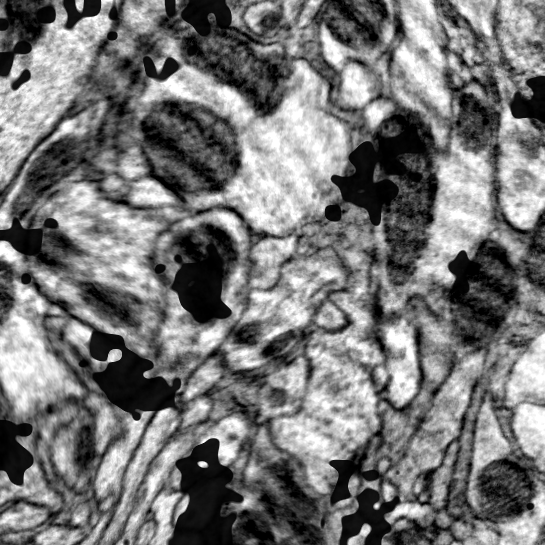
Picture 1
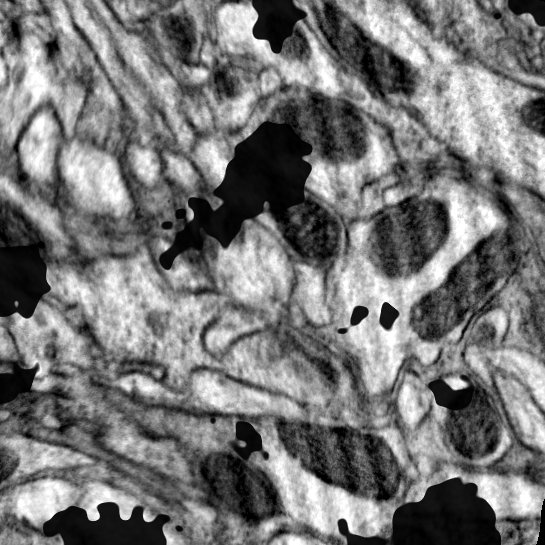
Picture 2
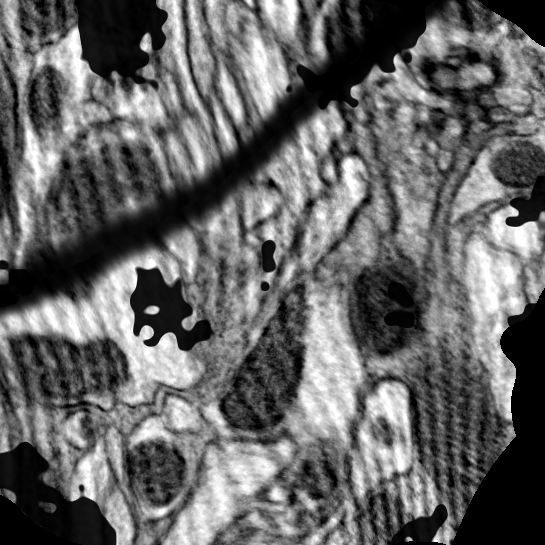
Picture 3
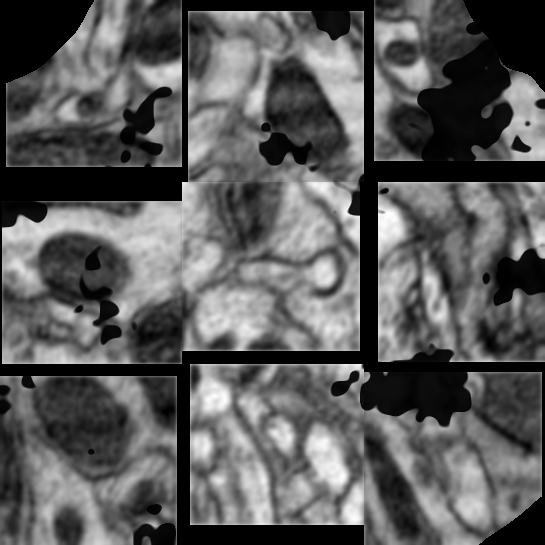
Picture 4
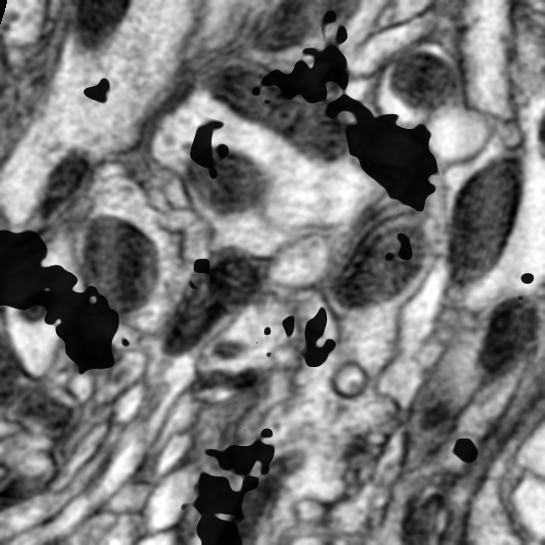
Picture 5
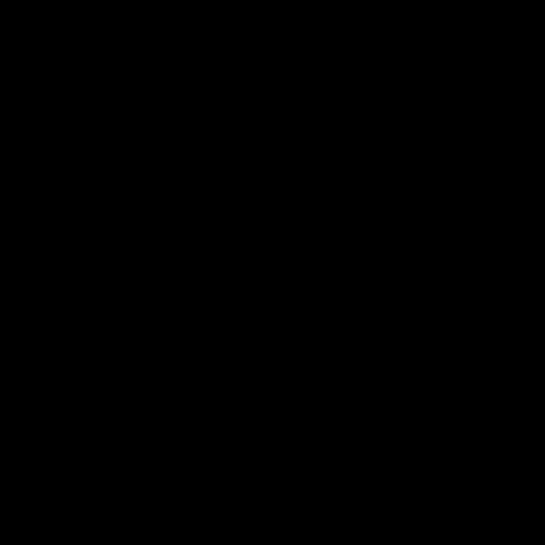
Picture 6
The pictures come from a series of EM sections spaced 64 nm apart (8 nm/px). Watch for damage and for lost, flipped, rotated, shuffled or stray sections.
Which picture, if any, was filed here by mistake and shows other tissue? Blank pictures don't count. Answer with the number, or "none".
none

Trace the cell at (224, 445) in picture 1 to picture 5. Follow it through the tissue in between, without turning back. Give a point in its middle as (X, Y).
(166, 506)

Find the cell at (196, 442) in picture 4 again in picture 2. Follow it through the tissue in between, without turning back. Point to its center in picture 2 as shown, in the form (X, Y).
(200, 115)

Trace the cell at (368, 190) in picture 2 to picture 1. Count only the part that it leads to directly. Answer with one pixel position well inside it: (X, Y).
(151, 195)

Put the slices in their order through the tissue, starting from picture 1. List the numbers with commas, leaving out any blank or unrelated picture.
1, 3, 2, 4, 5

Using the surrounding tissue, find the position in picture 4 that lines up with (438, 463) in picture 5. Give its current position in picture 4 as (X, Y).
(478, 246)

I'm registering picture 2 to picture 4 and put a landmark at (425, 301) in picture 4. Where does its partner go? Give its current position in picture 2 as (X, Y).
(145, 378)

